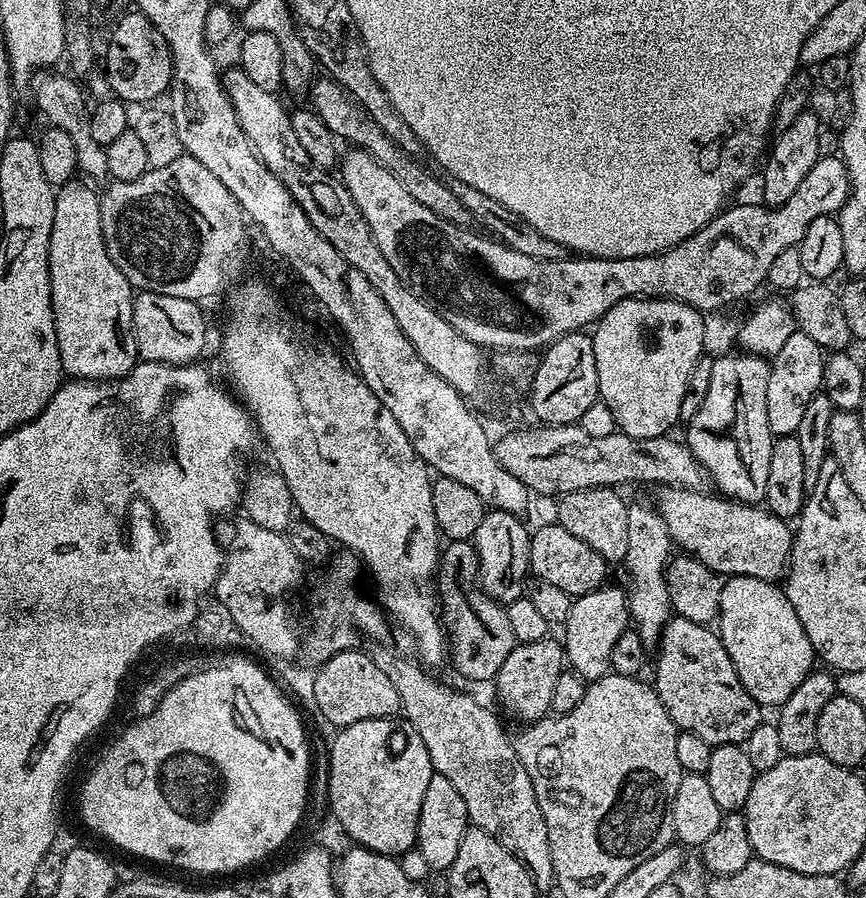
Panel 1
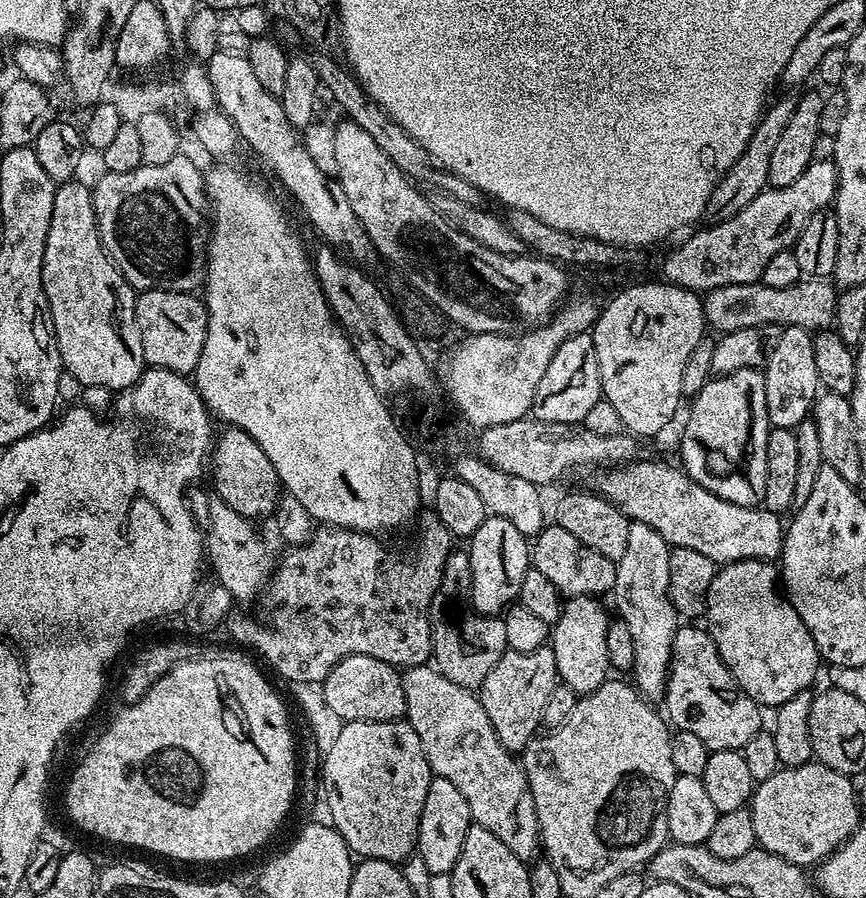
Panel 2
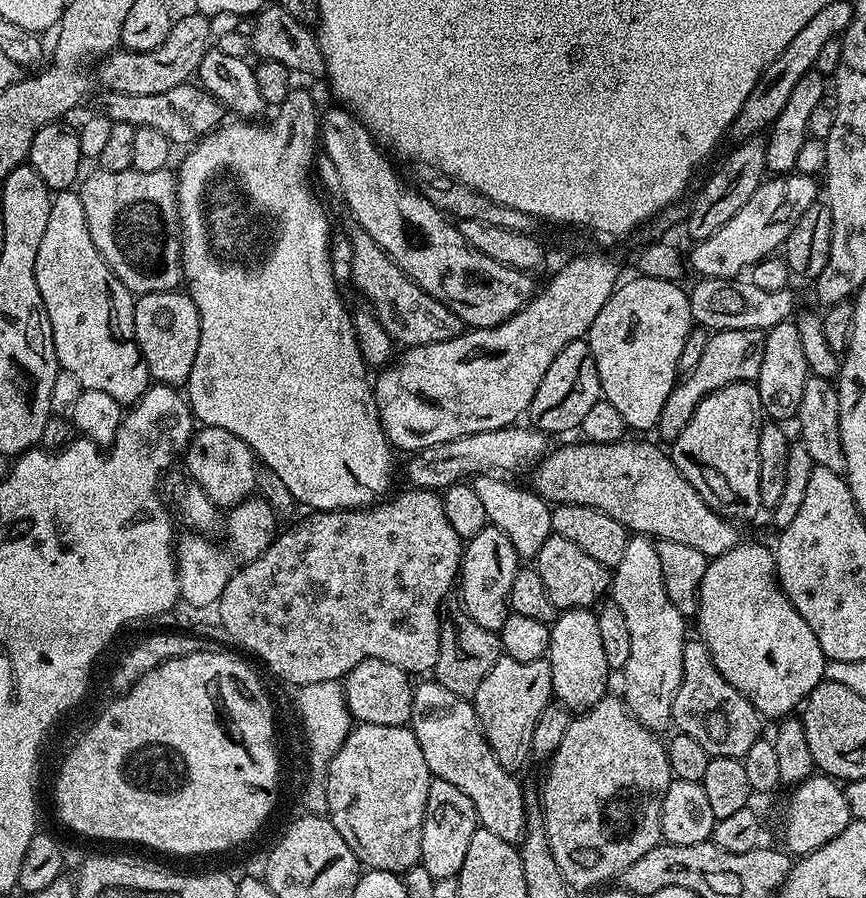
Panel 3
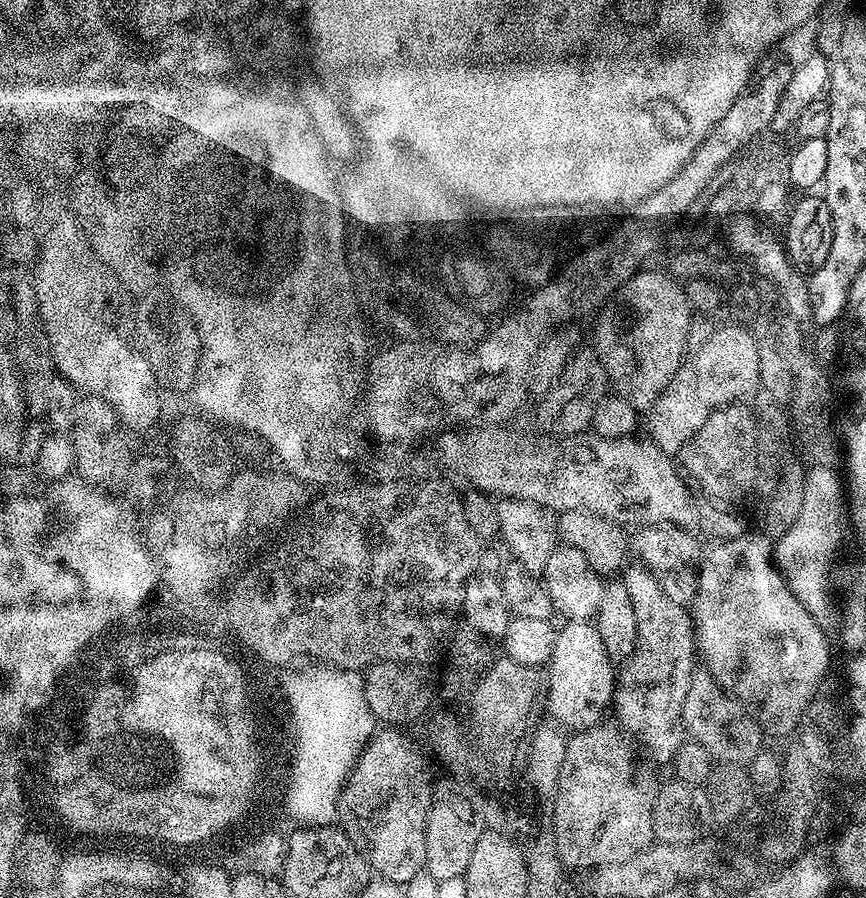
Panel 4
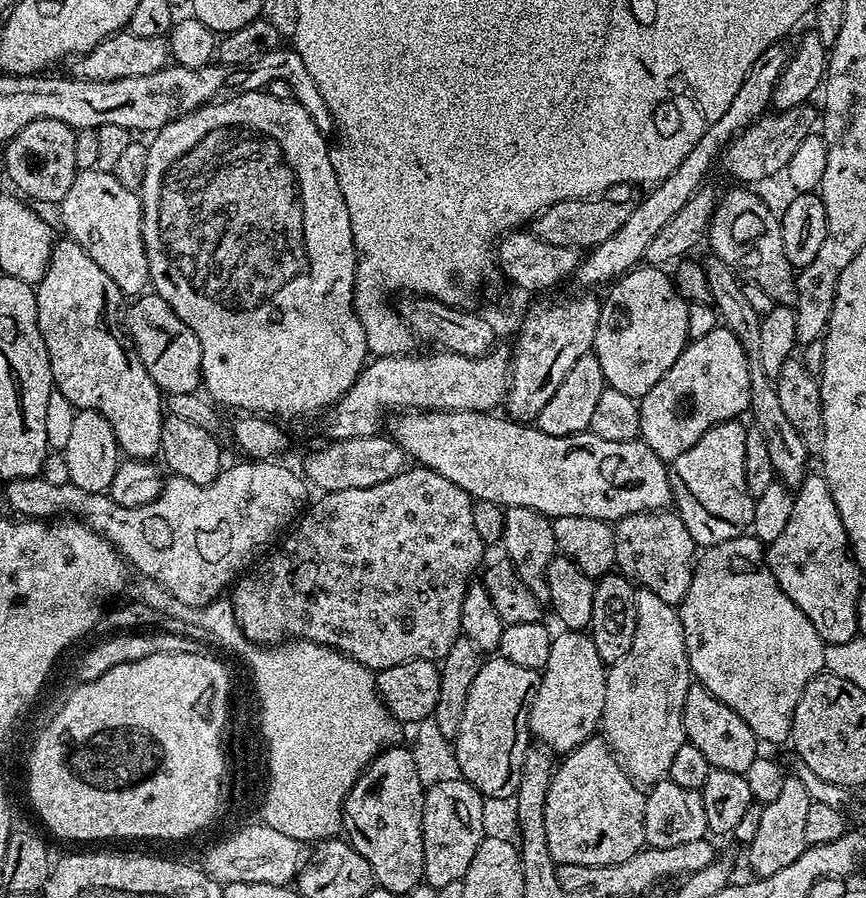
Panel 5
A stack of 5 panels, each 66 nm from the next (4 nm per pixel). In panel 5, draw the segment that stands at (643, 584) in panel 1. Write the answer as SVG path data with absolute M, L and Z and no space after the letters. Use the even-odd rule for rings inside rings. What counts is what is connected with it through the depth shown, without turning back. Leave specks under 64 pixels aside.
M637 587L634 642L630 642L630 650L626 650L626 655L608 668L606 706L600 719L604 743L612 749L621 766L637 784L651 786L657 780L665 779L670 762L674 762L674 754L678 754L678 746L685 744L684 703L692 679L679 611L673 605L662 602L658 594L650 594L650 590Z

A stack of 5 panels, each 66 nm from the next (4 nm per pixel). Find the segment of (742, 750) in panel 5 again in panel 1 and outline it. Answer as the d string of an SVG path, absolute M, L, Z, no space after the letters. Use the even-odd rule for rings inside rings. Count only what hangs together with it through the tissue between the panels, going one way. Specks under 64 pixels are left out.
M673 615L660 635L658 651L654 687L677 729L698 734L713 746L743 745L762 722L762 706L740 684L719 635L709 625Z

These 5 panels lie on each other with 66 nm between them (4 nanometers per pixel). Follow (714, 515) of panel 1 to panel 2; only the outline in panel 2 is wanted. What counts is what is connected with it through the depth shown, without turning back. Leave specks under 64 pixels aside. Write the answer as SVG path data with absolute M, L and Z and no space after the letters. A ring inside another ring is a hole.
M637 458L601 471L600 481L594 488L629 521L658 530L672 548L698 550L698 554L704 554L717 566L739 560L772 562L779 557L786 528L777 513L767 512L762 506L747 508L726 502L698 486L687 472L673 464Z

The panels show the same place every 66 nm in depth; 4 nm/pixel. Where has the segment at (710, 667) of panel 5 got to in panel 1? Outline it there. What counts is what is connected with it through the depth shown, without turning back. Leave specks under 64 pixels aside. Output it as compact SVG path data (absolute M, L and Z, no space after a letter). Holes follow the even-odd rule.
M749 576L725 579L719 624L719 638L726 646L726 654L730 654L730 662L734 662L734 670L738 674L740 684L761 706L784 704L786 698L790 698L790 694L794 694L794 690L798 690L798 686L802 686L802 682L814 671L814 653L810 638L806 638L806 630L802 630L802 622L798 622L798 614L794 614L794 606L790 606L779 583Z

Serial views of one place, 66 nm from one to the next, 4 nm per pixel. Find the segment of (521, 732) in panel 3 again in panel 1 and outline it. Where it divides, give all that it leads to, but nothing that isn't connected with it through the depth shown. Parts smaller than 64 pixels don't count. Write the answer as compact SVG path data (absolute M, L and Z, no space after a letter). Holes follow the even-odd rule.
M552 639L517 644L514 650L510 650L506 662L502 662L502 670L498 670L496 675L494 687L501 702L523 722L540 720L549 715L554 698L554 682L558 674L565 671L564 645L559 639Z

